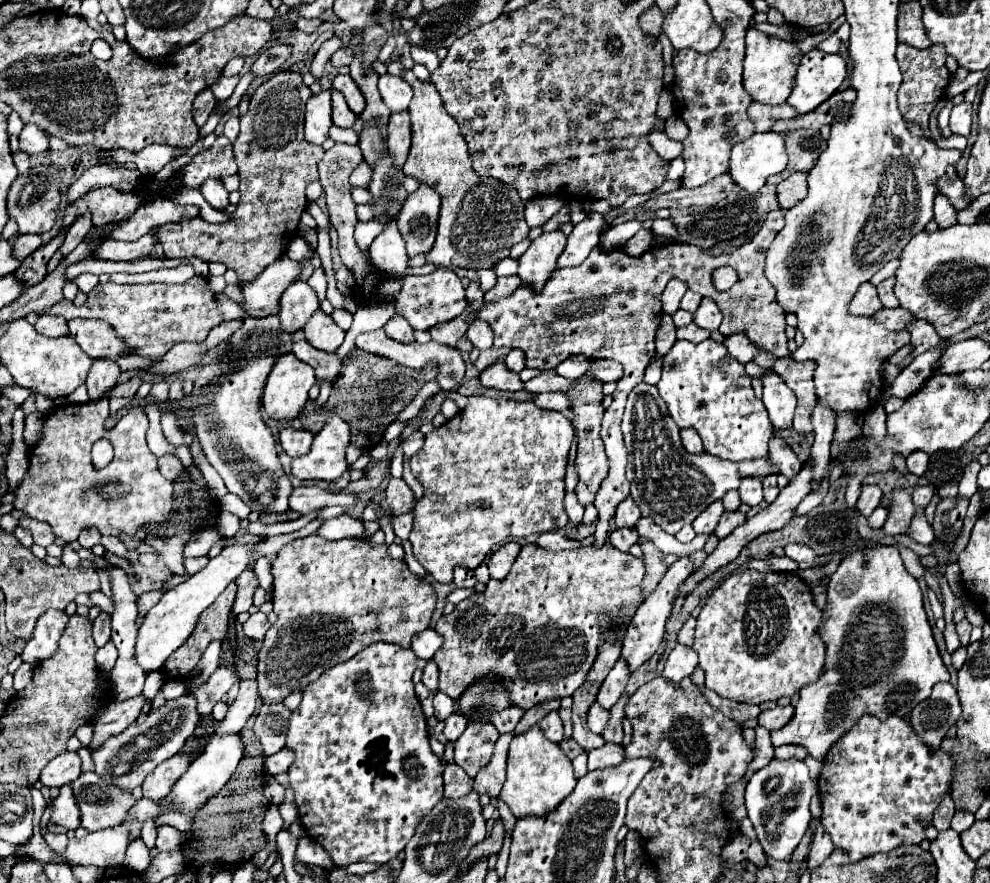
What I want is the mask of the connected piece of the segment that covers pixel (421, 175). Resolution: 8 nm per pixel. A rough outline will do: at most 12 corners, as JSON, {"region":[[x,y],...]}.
{"region":[[410,69],[402,171],[442,197],[428,263],[490,269],[526,239],[510,185],[472,171],[460,125]]}

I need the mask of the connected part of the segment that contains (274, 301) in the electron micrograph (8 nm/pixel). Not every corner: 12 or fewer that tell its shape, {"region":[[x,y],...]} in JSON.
{"region":[[288,255],[240,283],[248,317],[278,313],[284,289],[300,273]]}

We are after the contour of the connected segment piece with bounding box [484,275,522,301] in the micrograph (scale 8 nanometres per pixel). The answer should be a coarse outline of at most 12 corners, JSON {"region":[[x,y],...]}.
{"region":[[518,275],[498,277],[484,293],[486,301],[508,297],[518,285]]}

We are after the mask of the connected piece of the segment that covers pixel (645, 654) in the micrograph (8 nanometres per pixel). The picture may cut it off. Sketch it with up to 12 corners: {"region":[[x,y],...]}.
{"region":[[690,555],[668,567],[638,607],[622,657],[636,671],[656,653],[672,601],[694,571]]}

